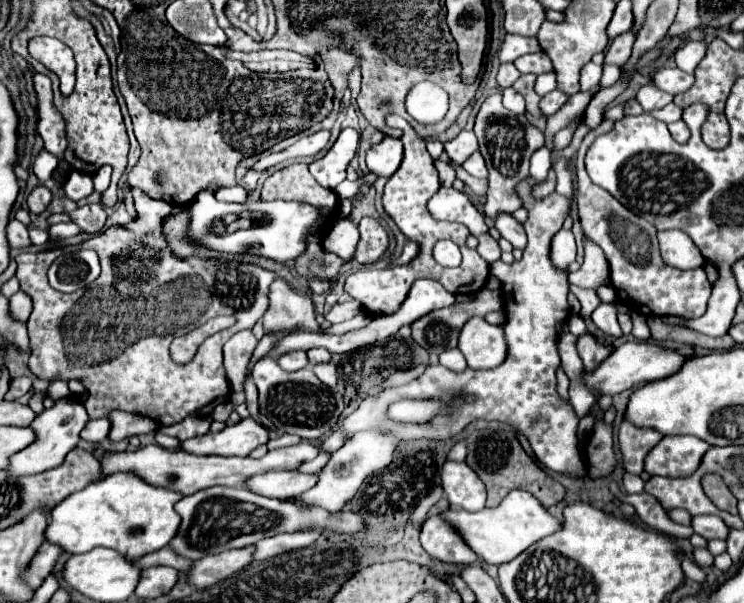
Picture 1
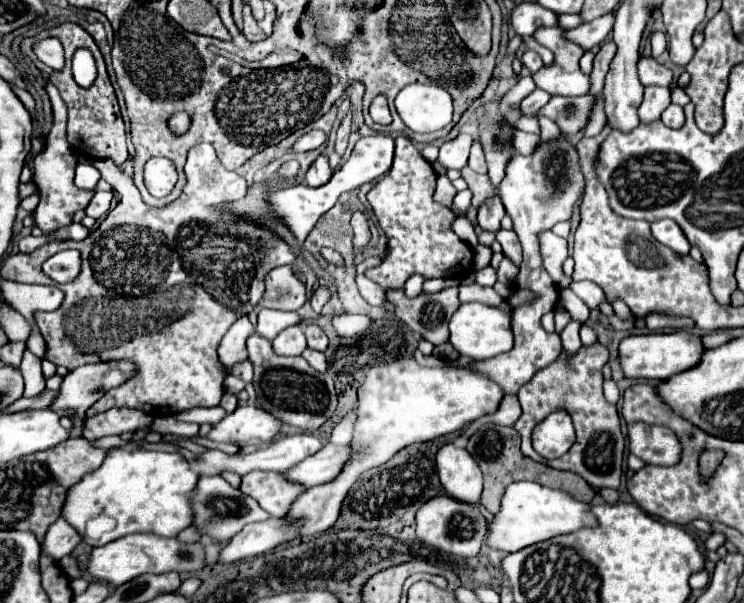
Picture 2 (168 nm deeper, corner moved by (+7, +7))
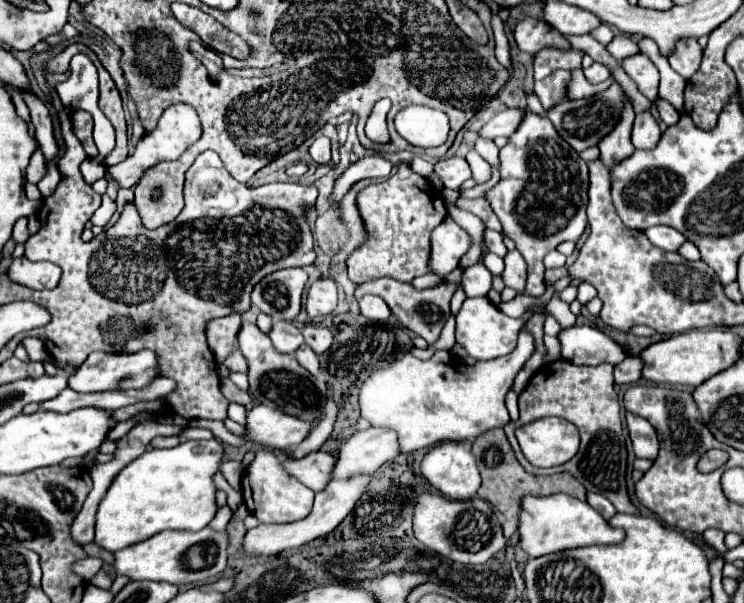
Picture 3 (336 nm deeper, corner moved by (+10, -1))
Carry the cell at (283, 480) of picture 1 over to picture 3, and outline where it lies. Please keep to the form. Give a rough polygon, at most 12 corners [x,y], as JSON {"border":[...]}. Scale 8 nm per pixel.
{"border":[[392,430],[340,446],[332,480],[370,476],[396,454]]}

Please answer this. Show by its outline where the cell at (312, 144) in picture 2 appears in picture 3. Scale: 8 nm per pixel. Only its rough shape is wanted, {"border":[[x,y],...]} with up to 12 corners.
{"border":[[316,138],[310,156],[316,164],[330,162],[330,140]]}

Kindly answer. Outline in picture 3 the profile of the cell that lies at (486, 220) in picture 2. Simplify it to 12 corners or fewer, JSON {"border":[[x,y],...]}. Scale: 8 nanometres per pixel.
{"border":[[484,230],[484,246],[504,256],[508,250],[502,242],[502,234]]}

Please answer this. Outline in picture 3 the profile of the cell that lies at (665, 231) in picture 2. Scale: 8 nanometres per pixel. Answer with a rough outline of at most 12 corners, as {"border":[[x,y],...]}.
{"border":[[670,226],[644,230],[654,246],[678,252],[686,238]]}

